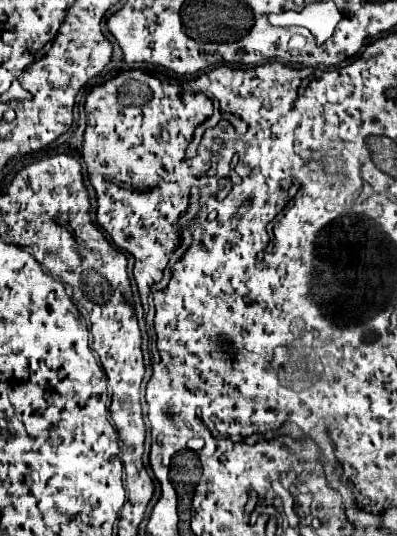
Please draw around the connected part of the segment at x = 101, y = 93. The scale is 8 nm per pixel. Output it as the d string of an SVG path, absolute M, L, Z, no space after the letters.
M144 69L122 71L114 79L94 87L86 99L88 125L84 133L82 157L98 199L96 221L120 249L134 255L134 277L145 315L148 312L148 297L152 294L150 287L162 277L170 255L180 245L178 217L186 211L190 190L195 183L194 176L185 165L186 147L193 138L195 128L210 116L212 101L205 94L184 90L179 85L164 84Z

